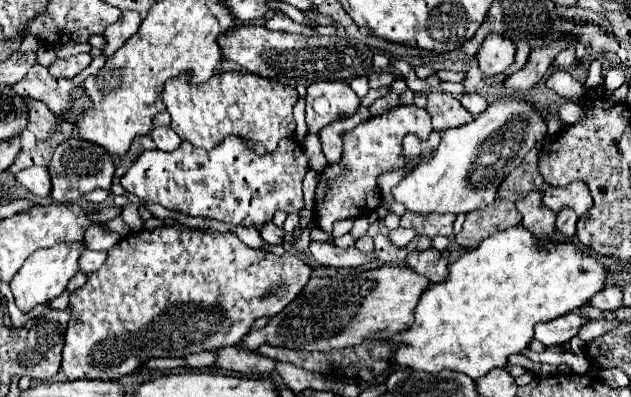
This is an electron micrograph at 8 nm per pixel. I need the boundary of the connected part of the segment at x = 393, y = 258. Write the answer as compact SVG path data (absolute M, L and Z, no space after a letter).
M376 234L374 236L374 250L378 254L378 260L386 262L386 264L400 264L406 254L408 254L408 248L398 248L394 246L386 234Z

